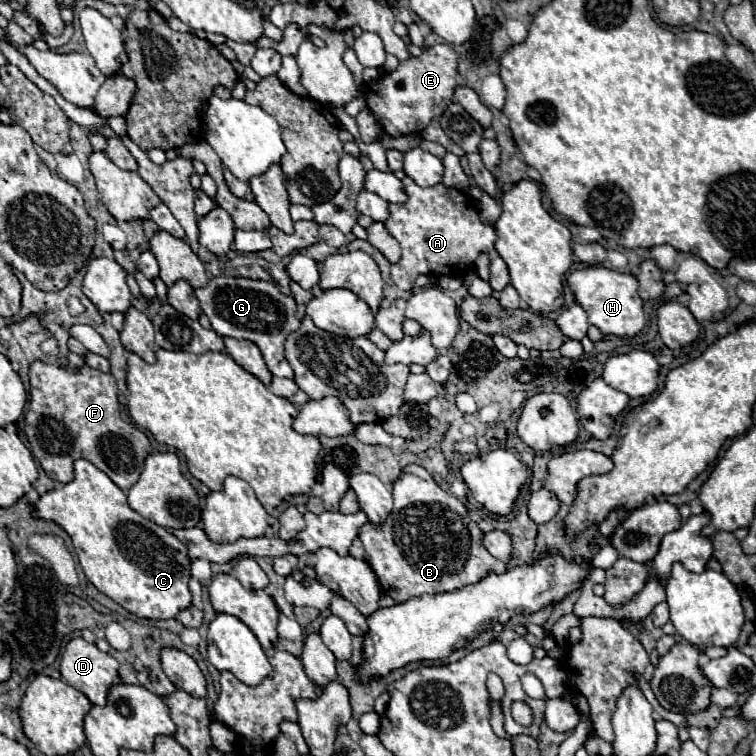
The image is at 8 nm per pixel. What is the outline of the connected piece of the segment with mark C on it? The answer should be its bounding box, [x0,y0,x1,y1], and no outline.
[33,460,191,618]

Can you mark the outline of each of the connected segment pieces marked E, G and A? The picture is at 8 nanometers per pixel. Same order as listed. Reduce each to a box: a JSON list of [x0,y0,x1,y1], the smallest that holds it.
[[367,44,457,138],[195,276,301,378],[385,178,497,290]]

